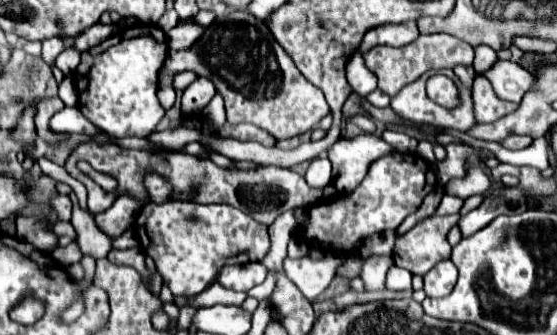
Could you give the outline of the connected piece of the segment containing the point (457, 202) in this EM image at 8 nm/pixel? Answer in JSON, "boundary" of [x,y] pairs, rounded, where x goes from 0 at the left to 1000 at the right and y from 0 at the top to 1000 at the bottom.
{"boundary":[[[797,579],[797,591],[794,591],[790,615],[783,621],[783,633],[779,633],[779,639],[786,639],[786,645],[801,645],[801,639],[826,633],[829,609],[833,609],[833,597],[829,597],[829,591],[822,591],[822,585],[808,585],[808,579]]]}

